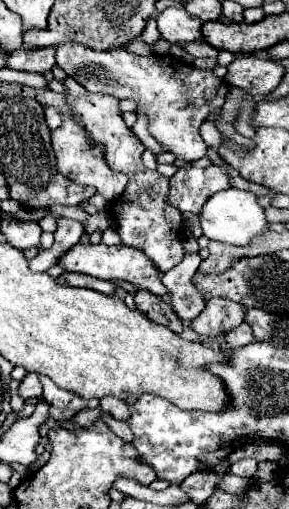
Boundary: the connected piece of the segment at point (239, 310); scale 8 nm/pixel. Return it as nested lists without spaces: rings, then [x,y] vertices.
[[[213,299],[213,301],[207,301],[201,315],[195,317],[189,323],[189,327],[201,339],[211,339],[221,333],[229,333],[231,329],[241,325],[243,317],[245,317],[243,305],[237,305],[237,303],[225,301],[225,299]]]

